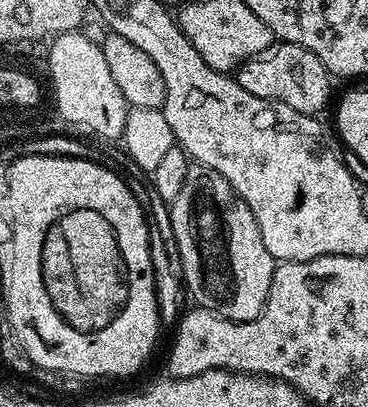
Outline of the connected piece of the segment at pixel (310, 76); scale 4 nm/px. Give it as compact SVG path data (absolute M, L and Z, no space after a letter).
M289 42L277 45L259 58L251 58L235 71L234 77L238 84L242 84L242 88L246 88L246 92L250 92L250 96L262 96L262 100L281 102L294 108L294 112L313 116L319 115L319 110L327 104L332 94L333 79L322 60L318 60L314 52L306 52L306 48Z

